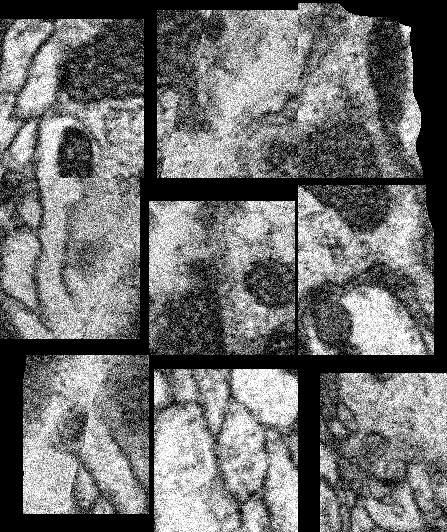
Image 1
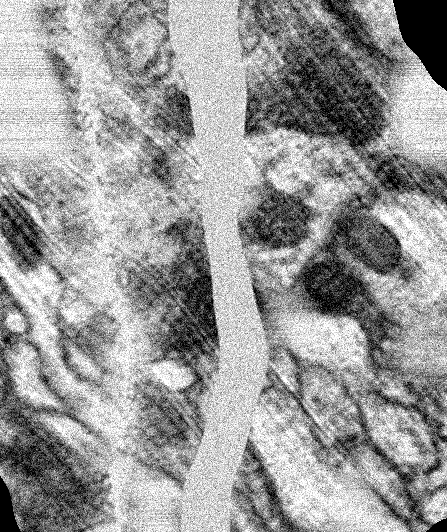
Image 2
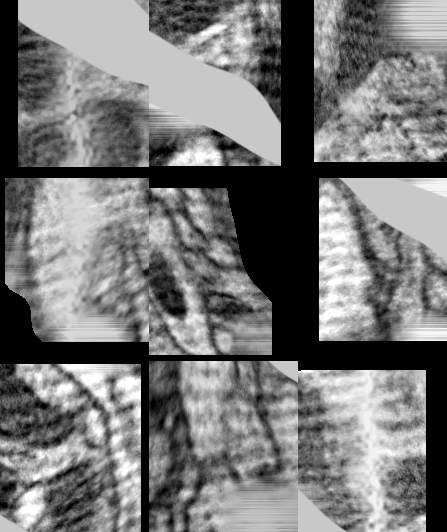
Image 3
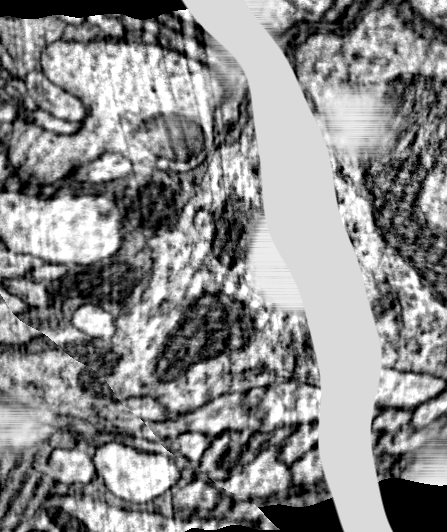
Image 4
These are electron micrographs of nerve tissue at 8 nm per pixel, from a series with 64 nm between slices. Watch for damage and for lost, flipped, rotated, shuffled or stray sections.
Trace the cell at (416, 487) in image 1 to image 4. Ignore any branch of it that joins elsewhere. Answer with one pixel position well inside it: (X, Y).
(61, 104)

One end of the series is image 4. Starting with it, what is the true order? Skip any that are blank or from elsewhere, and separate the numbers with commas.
4, 3, 2, 1

